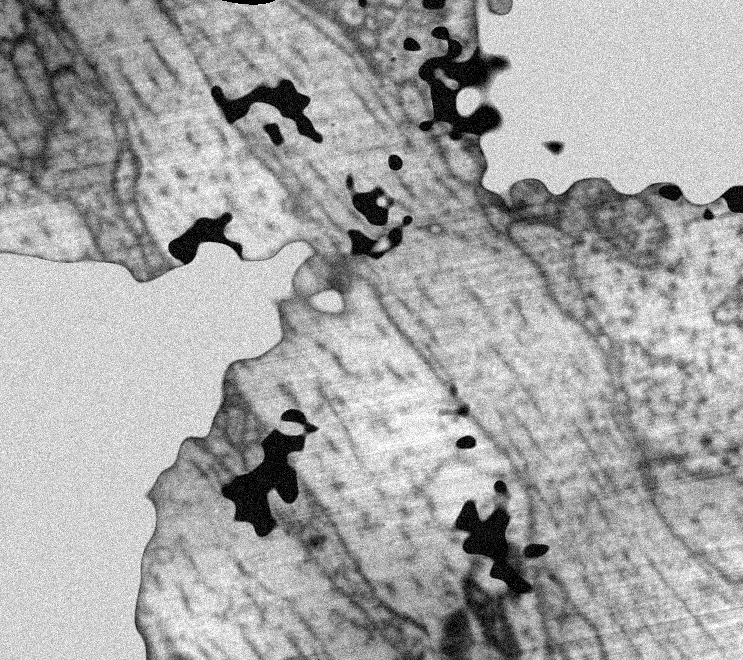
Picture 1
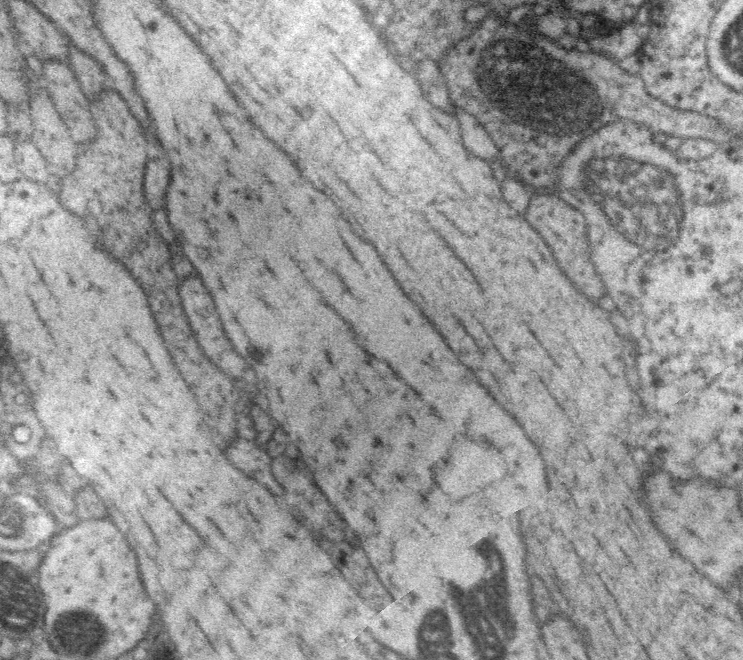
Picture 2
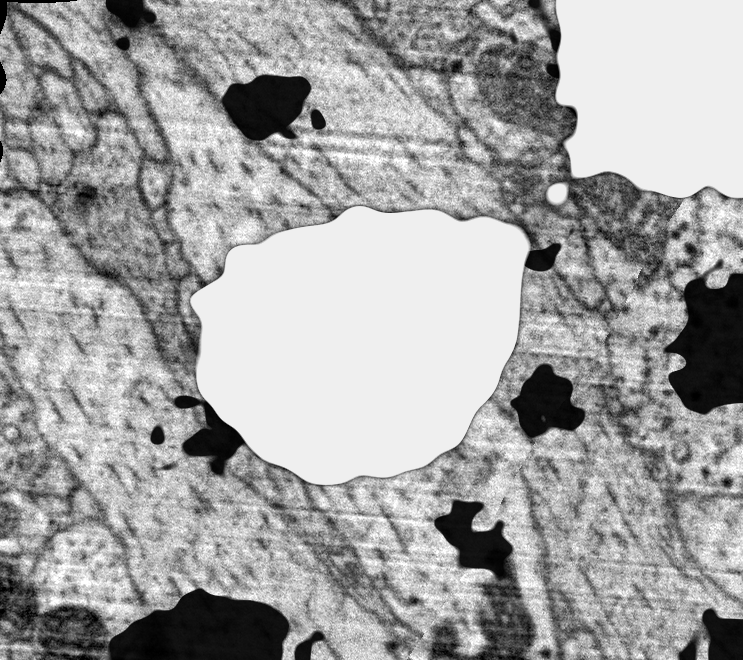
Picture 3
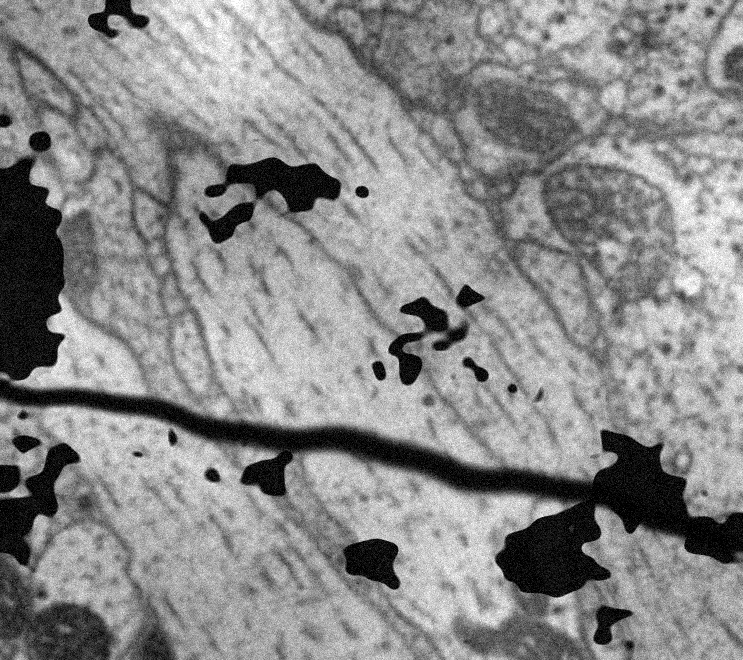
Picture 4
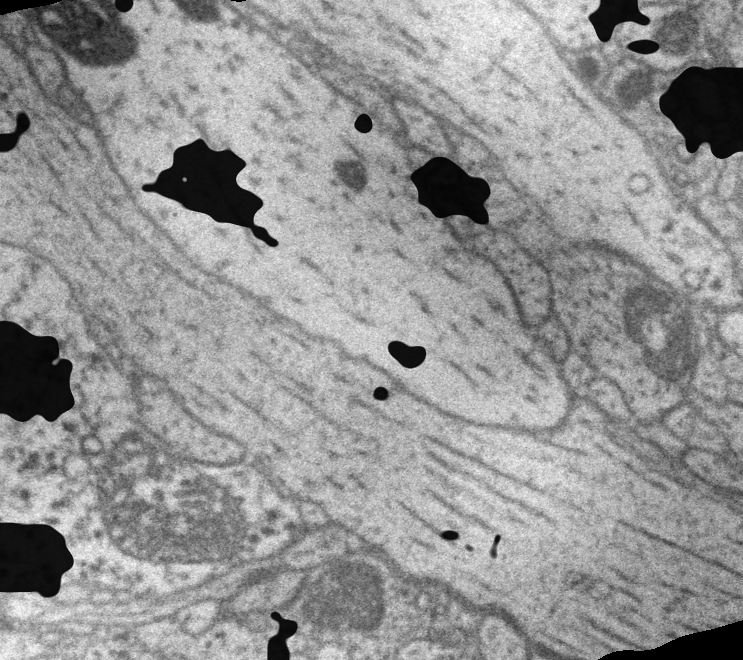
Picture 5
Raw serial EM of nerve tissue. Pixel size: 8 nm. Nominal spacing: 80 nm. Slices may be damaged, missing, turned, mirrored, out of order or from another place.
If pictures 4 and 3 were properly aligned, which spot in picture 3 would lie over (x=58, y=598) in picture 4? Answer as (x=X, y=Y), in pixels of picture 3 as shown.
(x=62, y=599)

